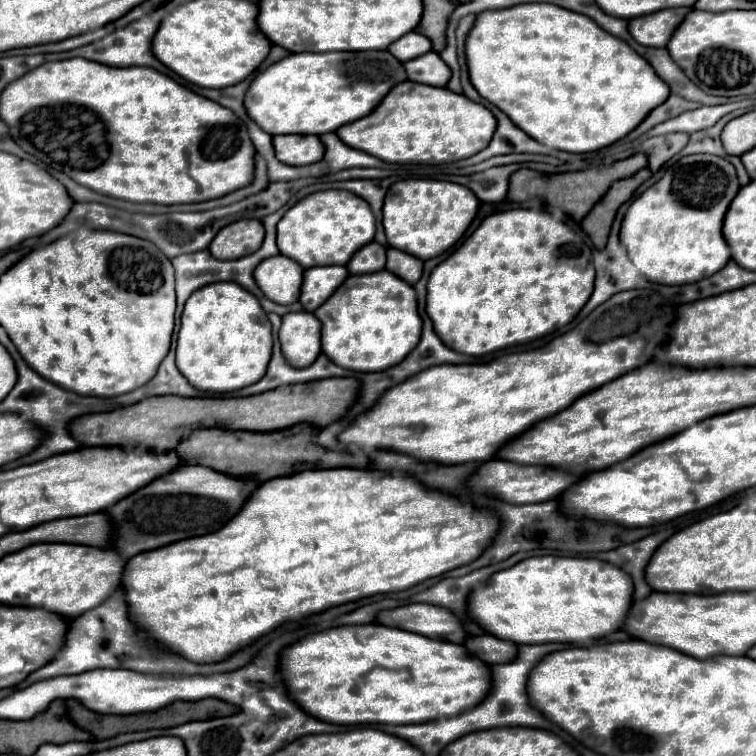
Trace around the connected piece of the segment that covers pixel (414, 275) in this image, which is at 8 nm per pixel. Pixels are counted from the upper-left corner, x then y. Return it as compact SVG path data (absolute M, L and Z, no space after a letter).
M387 248L387 266L385 268L413 286L421 278L423 262L419 258L415 258L415 256L411 256L411 254L407 254L407 252Z

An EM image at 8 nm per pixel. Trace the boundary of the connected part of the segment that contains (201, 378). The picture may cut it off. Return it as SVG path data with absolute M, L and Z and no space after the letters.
M209 284L185 302L177 338L177 368L193 388L235 392L259 382L271 360L271 348L271 322L259 300L239 284Z

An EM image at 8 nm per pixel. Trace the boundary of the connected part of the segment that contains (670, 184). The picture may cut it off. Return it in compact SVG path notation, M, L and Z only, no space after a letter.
M691 154L669 166L659 182L631 202L621 224L619 240L641 276L653 284L683 286L721 270L731 258L721 226L737 190L735 168L721 156Z

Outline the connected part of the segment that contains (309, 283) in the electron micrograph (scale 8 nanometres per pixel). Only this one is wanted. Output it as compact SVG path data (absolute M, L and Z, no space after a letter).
M319 266L305 270L299 302L307 312L315 312L331 296L331 292L339 288L339 284L345 278L347 278L345 266Z

